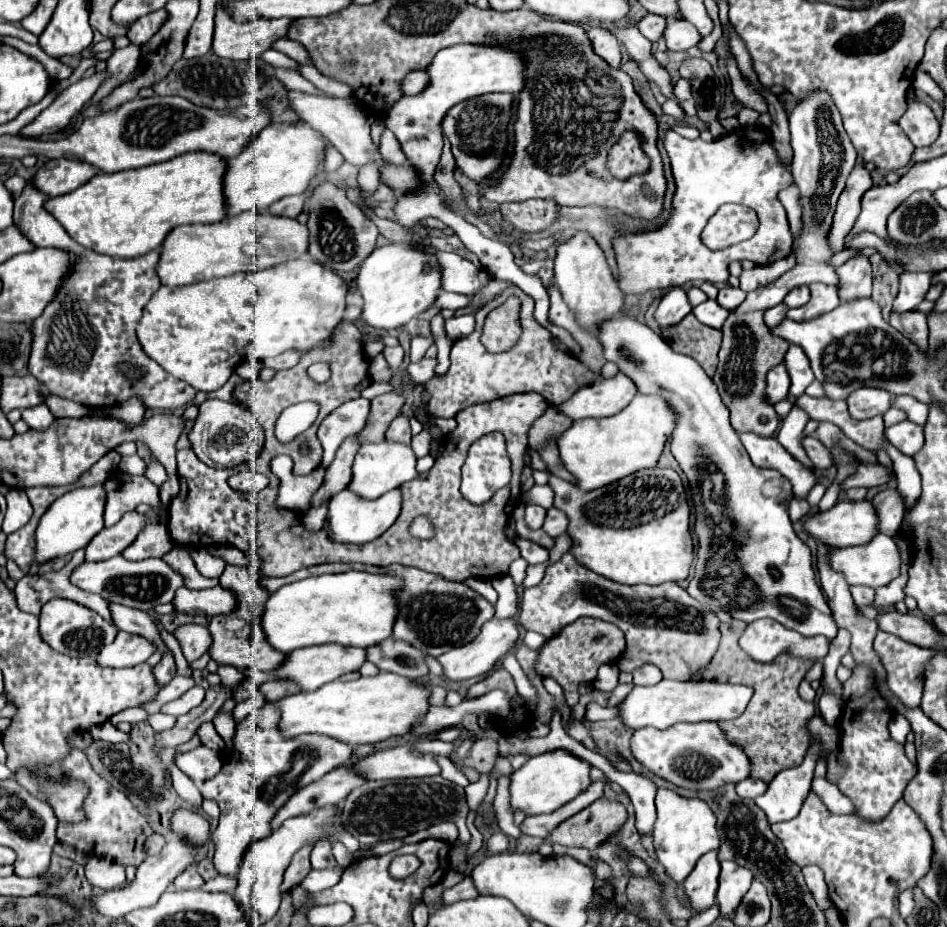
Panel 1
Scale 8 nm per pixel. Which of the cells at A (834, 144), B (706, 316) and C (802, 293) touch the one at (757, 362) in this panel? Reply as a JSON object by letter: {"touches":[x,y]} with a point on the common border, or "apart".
{"A":{"touches":[750,311]},"B":{"touches":[725,319]},"C":"apart"}

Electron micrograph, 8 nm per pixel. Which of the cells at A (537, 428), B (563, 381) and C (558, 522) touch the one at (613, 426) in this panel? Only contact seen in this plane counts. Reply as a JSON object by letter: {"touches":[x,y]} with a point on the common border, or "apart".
{"A":{"touches":[566,429]},"B":"apart","C":"apart"}

